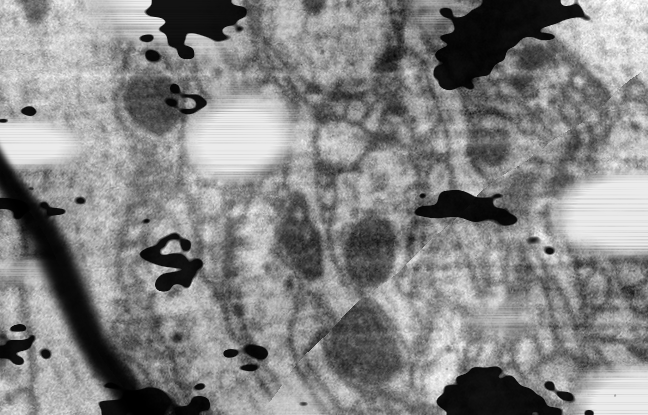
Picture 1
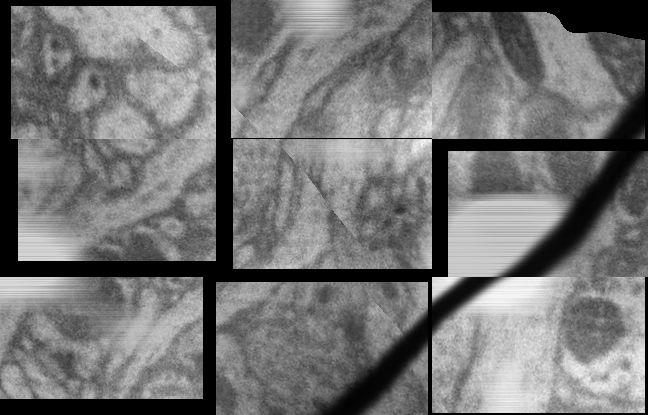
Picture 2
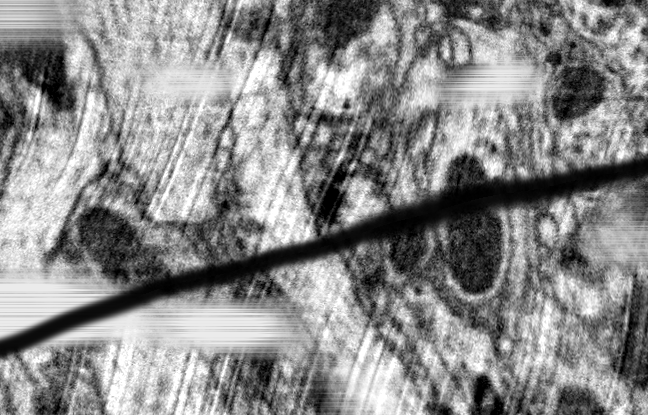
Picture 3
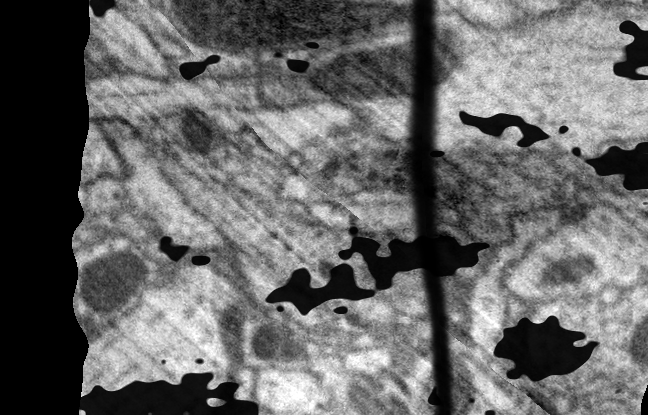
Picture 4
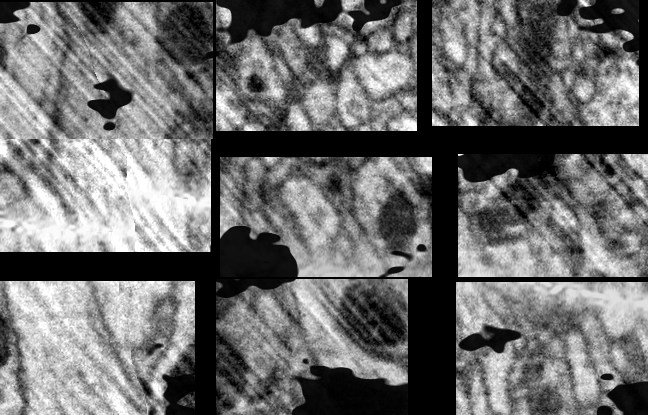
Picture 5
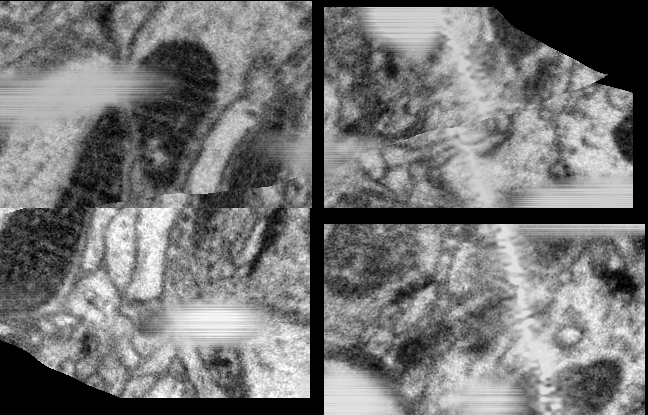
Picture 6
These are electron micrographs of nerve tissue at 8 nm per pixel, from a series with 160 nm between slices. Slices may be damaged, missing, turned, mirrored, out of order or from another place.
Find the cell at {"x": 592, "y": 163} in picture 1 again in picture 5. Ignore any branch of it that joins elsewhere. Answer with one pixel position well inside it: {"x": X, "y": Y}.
{"x": 626, "y": 116}

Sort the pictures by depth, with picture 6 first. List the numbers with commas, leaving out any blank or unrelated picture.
6, 4, 2, 5, 1, 3

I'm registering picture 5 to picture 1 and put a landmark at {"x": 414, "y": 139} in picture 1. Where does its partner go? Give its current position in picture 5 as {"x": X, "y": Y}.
{"x": 437, "y": 65}

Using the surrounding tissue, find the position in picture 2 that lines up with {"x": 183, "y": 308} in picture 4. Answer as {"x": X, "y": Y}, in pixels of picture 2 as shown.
{"x": 205, "y": 79}

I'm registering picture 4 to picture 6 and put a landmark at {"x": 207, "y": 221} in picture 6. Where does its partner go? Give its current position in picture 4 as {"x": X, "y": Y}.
{"x": 369, "y": 167}

